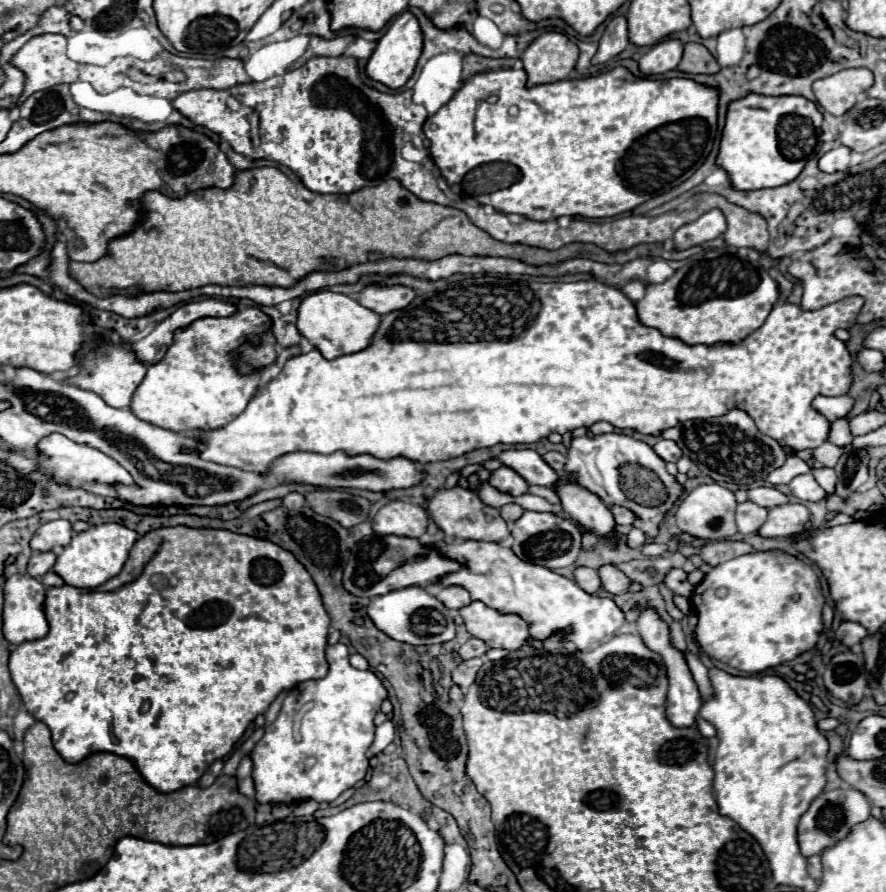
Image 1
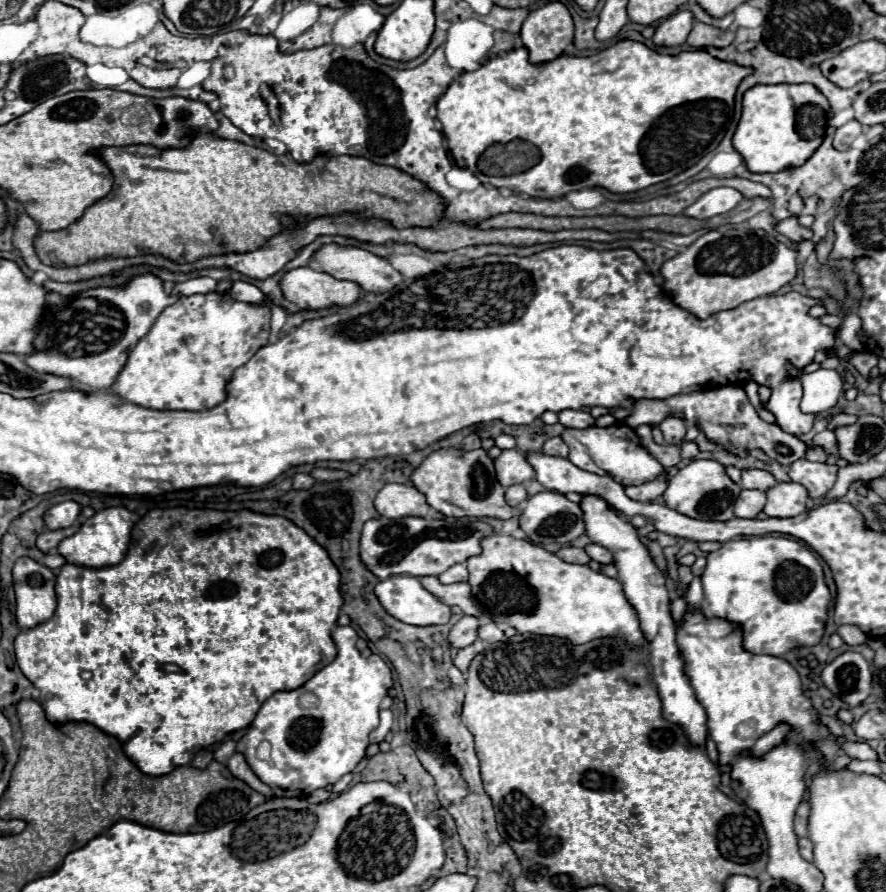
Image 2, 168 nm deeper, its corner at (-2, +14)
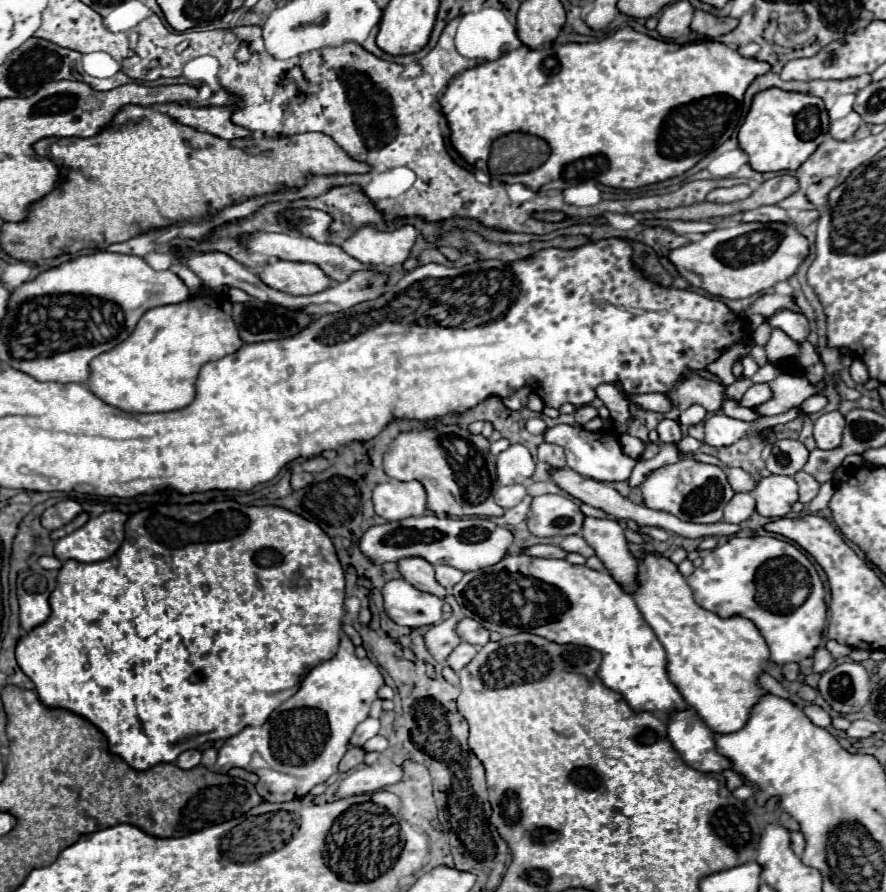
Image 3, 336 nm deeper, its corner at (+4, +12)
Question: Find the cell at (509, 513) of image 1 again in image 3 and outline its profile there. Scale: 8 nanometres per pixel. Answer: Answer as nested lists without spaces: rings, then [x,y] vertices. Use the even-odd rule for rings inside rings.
[[[511,484],[511,486],[501,486],[497,492],[495,492],[495,502],[501,506],[501,508],[513,508],[517,506],[523,498],[525,498],[525,486],[523,484]]]

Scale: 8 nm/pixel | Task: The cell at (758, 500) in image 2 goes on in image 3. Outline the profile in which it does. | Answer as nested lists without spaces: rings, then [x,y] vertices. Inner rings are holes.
[[[745,492],[745,494],[735,494],[729,504],[725,506],[725,522],[733,522],[733,524],[741,524],[745,522],[751,514],[755,512],[755,498]]]

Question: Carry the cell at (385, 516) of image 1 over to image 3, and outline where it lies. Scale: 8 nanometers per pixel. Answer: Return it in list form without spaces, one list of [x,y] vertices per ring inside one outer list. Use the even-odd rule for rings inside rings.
[[[389,480],[373,490],[375,512],[393,522],[409,516],[425,514],[425,488],[419,482],[399,482]]]

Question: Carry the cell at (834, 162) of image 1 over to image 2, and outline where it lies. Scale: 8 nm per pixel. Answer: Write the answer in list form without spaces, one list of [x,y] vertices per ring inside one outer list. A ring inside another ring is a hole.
[[[849,120],[847,124],[843,124],[841,128],[835,130],[835,140],[833,146],[837,150],[847,150],[851,146],[851,142],[861,134],[861,124],[857,120]]]

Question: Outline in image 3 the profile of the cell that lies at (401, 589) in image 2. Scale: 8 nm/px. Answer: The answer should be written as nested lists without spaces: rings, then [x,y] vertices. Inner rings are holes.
[[[403,578],[389,580],[383,586],[381,594],[383,594],[385,614],[401,626],[421,628],[437,624],[441,620],[443,602],[437,596],[413,588]]]

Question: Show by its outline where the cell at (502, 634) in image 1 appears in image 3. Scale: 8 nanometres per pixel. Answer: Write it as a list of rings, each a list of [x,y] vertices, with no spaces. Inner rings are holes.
[[[405,558],[399,562],[399,572],[403,574],[403,578],[413,584],[417,590],[433,594],[437,598],[445,598],[449,592],[435,580],[433,574],[433,566],[429,562],[425,562],[423,558]]]

